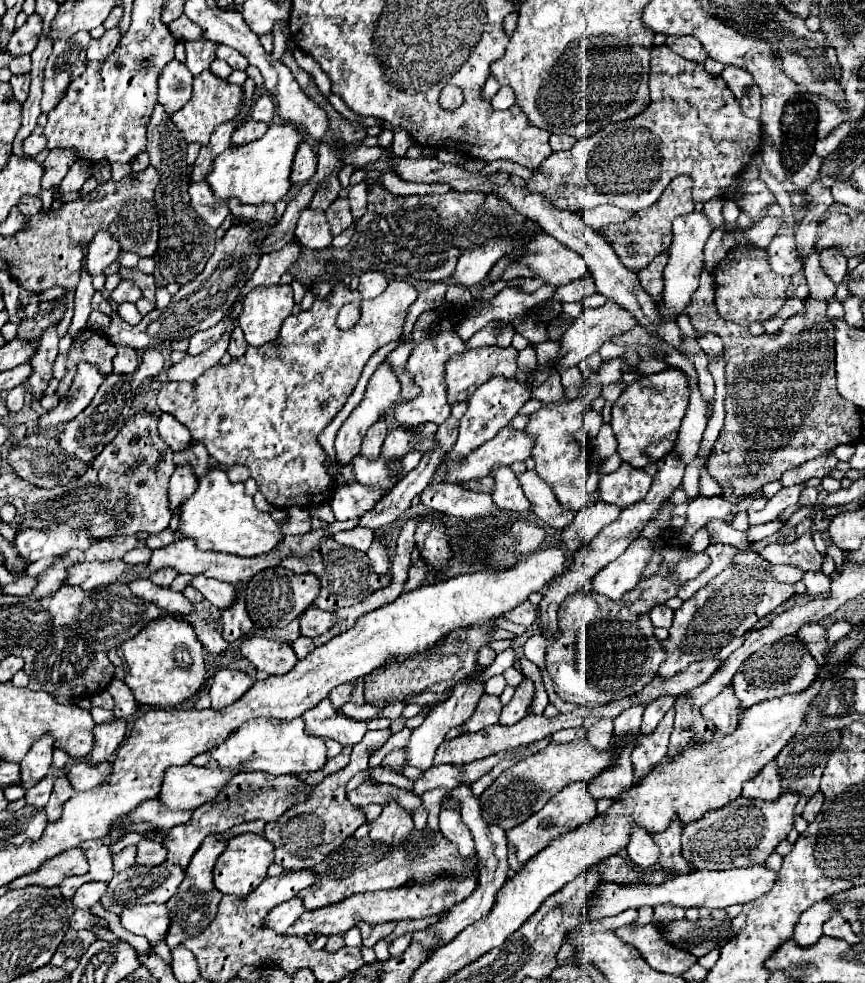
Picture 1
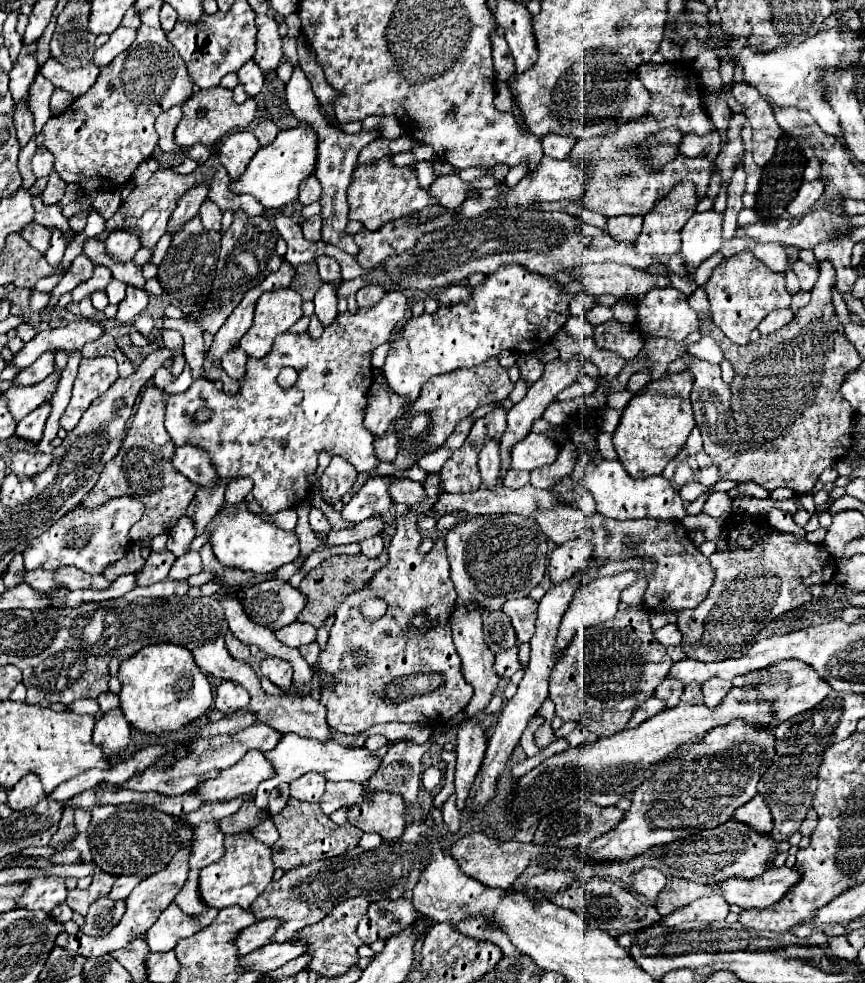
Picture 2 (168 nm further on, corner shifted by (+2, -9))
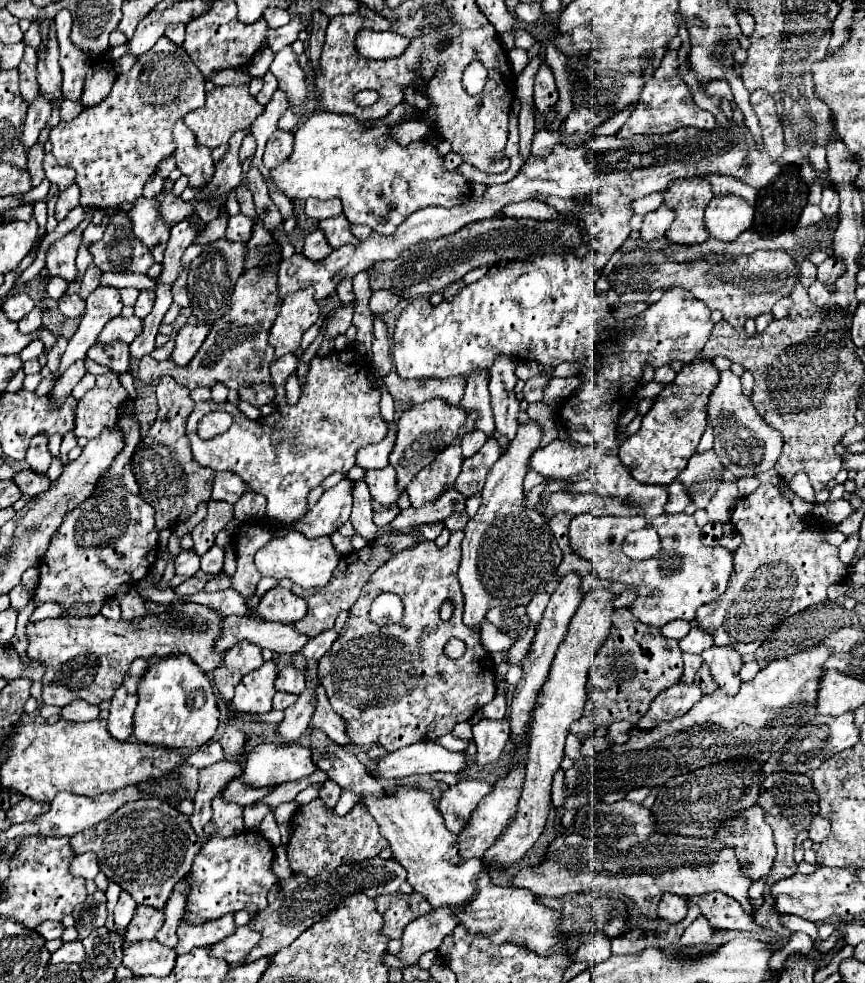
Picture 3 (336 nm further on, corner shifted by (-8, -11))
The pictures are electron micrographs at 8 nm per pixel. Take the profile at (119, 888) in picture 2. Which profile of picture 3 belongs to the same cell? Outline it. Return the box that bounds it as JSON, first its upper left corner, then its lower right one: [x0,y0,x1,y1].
[114,891,136,929]

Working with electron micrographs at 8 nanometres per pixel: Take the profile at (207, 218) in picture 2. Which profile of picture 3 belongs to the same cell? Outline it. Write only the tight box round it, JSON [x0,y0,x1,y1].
[226,213,254,243]

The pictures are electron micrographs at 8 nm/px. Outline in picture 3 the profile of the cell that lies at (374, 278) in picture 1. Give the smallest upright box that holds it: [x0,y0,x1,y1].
[370,291,400,315]

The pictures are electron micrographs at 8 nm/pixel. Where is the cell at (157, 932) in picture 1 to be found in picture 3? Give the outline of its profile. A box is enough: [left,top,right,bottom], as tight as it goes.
[174,915,236,953]

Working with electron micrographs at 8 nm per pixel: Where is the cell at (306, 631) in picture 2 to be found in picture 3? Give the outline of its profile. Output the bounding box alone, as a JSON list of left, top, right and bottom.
[214,615,306,653]

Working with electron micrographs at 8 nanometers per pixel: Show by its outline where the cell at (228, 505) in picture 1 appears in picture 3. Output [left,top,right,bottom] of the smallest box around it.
[256,531,340,589]

